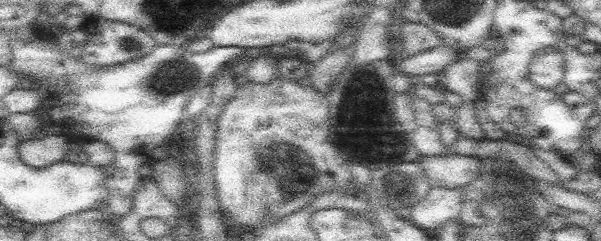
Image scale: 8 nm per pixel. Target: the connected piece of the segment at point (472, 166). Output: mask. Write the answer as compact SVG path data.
M451 155L421 156L419 159L431 188L455 189L470 184L479 176L479 156Z

